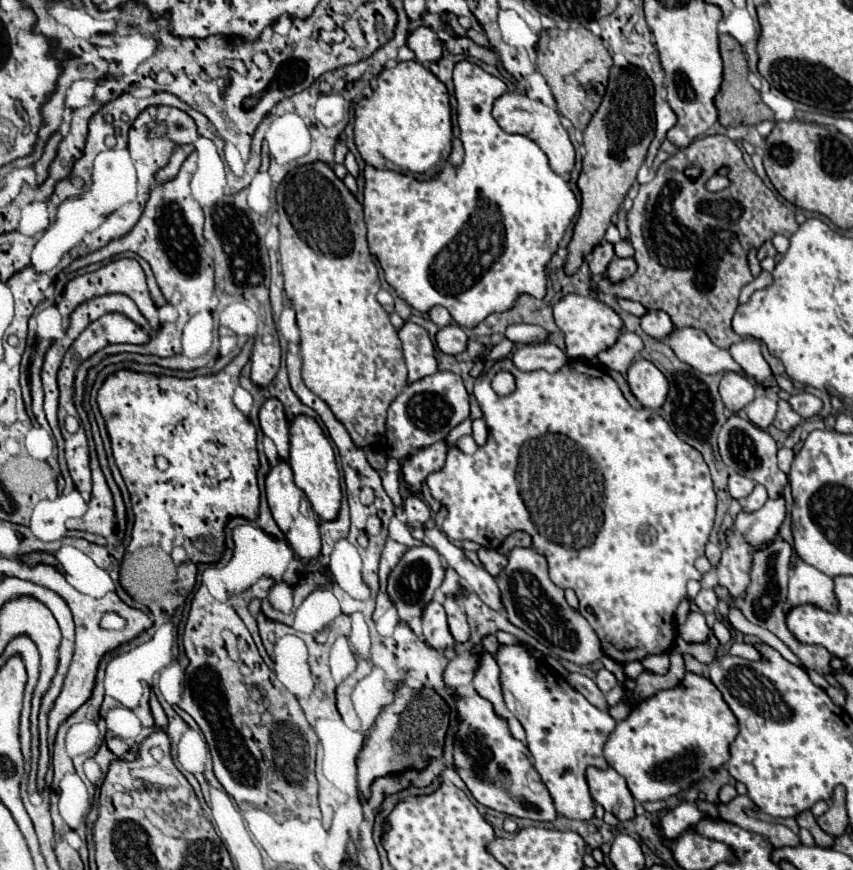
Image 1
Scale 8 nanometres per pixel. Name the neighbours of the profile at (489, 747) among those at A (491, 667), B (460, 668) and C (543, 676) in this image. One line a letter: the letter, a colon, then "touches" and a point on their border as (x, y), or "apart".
A: touches (500, 717)
B: touches (467, 697)
C: touches (551, 800)

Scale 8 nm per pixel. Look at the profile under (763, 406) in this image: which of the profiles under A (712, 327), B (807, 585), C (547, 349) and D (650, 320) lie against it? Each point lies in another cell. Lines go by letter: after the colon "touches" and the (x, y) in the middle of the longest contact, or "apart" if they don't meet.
A: apart
B: apart
C: apart
D: apart

